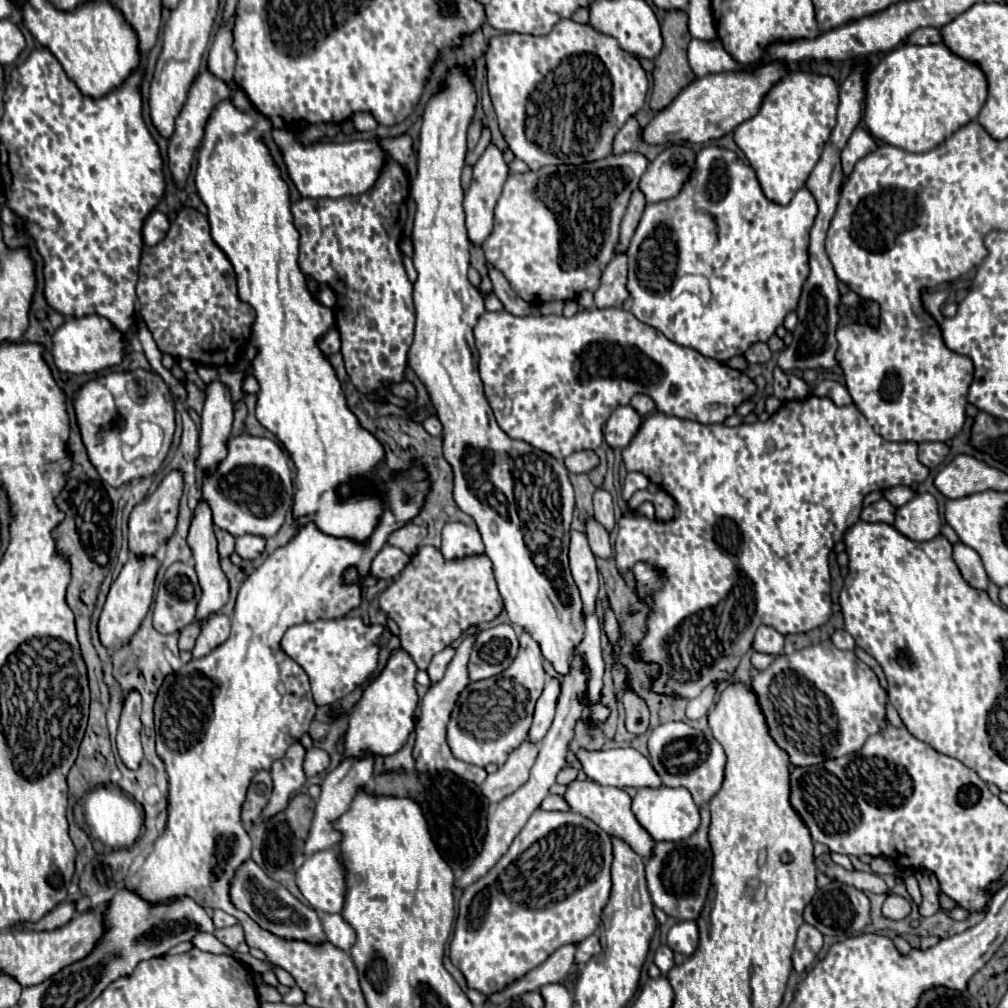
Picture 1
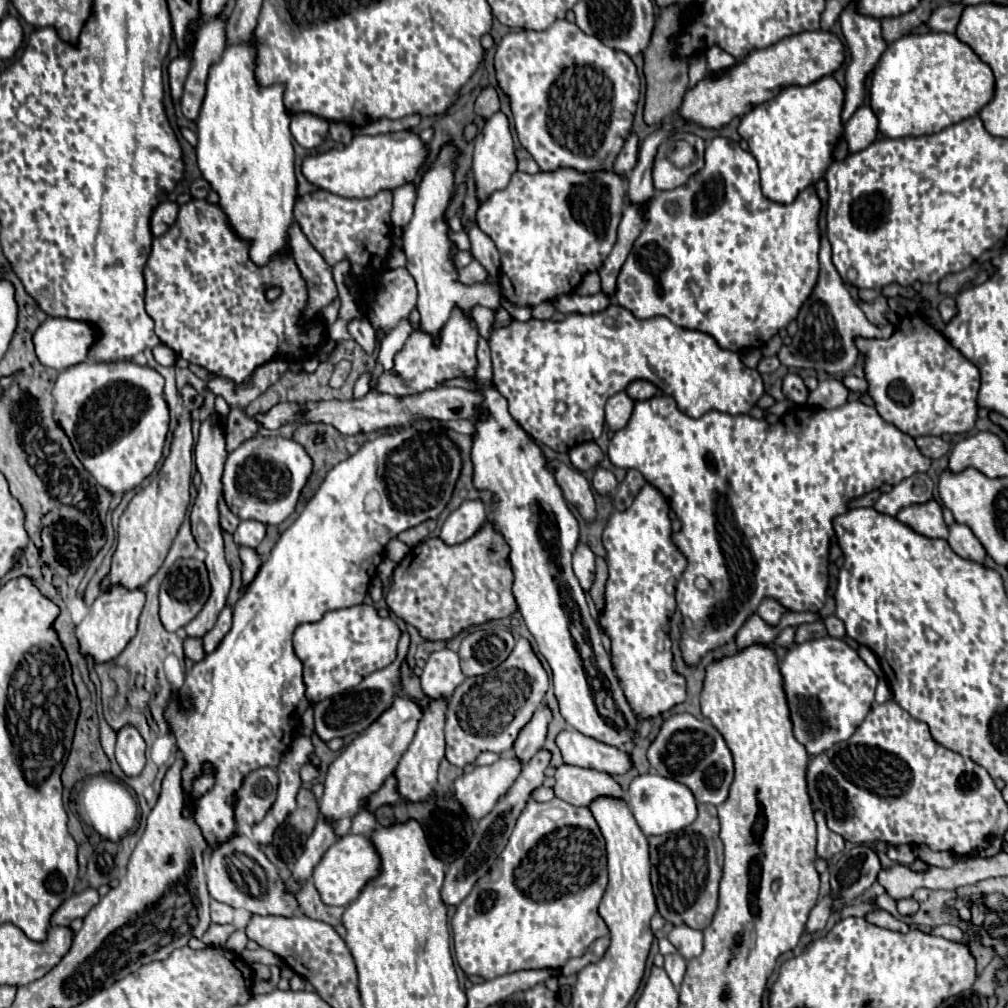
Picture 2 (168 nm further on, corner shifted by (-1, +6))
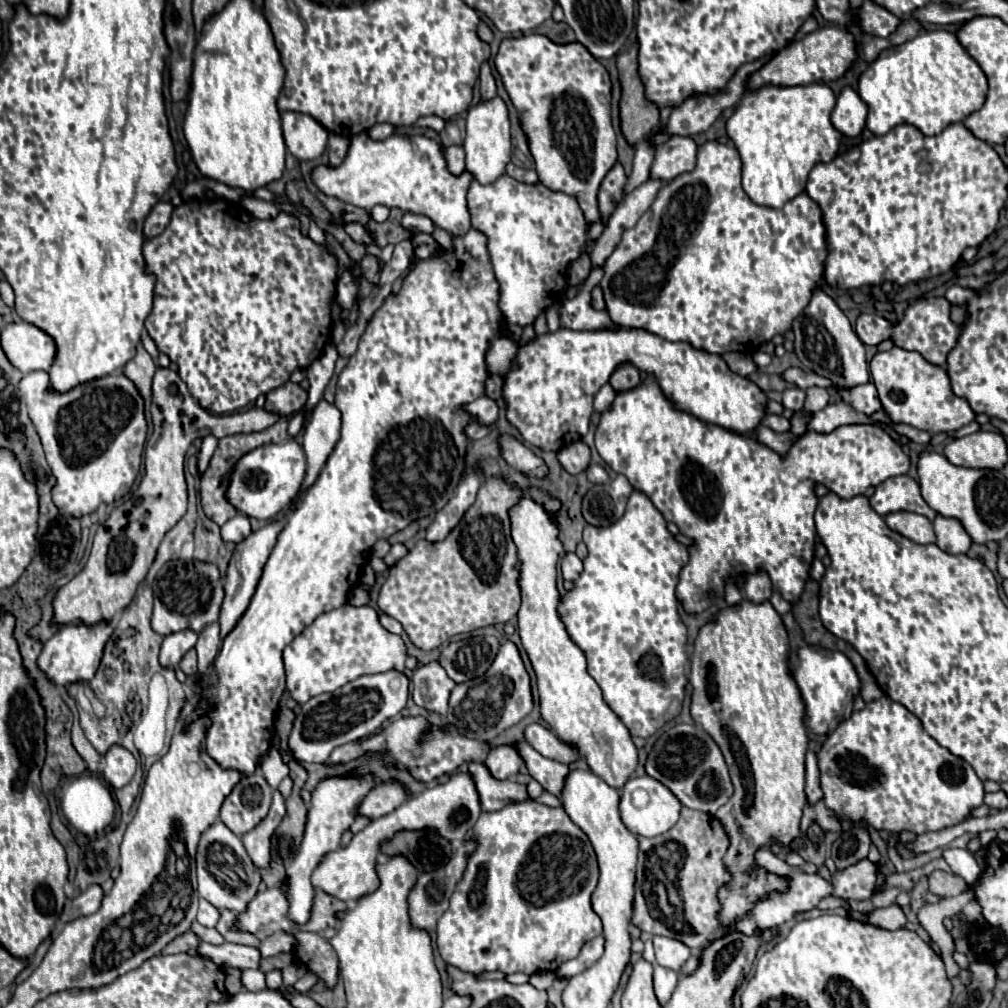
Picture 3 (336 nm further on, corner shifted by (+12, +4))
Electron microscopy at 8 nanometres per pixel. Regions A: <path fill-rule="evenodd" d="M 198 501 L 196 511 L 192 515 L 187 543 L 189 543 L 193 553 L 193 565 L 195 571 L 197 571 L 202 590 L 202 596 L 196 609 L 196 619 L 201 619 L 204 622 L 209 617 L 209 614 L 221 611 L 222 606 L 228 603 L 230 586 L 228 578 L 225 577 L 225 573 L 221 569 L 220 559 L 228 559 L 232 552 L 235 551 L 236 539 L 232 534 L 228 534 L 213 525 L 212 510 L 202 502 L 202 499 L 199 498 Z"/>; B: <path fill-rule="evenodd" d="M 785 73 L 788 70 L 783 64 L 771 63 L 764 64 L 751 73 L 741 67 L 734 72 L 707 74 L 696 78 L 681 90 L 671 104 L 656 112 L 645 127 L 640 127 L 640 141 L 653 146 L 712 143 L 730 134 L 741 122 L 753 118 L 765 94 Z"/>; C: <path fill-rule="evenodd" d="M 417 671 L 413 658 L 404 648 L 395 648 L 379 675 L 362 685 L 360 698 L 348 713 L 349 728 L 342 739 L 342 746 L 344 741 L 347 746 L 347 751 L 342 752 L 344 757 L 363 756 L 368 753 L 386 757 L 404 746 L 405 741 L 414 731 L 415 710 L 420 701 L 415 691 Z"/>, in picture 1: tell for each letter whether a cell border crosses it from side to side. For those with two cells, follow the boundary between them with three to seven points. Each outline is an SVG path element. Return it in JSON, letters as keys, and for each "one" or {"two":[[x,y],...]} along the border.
{"A":{"two":[[216,527],[213,532],[217,544],[216,550],[220,558]]},"B":"one","C":"one"}

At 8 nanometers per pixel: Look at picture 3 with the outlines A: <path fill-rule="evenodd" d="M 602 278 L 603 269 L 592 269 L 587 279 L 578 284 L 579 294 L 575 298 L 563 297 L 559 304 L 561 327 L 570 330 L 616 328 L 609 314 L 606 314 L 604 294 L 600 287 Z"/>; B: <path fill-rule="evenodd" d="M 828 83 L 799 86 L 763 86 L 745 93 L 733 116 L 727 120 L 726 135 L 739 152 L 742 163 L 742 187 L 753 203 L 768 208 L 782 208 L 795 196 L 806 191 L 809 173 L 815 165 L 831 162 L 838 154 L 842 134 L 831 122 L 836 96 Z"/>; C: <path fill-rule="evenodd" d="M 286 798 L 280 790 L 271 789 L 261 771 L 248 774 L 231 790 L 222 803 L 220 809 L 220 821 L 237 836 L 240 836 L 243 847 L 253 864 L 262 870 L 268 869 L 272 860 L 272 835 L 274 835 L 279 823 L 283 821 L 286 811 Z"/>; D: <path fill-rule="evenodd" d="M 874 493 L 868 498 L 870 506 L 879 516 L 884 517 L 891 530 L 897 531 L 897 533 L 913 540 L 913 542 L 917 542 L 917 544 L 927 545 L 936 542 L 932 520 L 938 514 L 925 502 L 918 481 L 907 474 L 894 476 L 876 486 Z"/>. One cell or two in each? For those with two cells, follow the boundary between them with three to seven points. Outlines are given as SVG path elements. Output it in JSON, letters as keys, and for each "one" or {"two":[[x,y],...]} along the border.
{"A":{"two":[[599,285],[595,285],[590,290],[589,303],[595,309],[605,310]]},"B":"one","C":{"two":[[273,789],[267,813],[251,829],[240,836]]},"D":{"two":[[883,516],[893,511],[906,510],[921,513],[931,520]]}}

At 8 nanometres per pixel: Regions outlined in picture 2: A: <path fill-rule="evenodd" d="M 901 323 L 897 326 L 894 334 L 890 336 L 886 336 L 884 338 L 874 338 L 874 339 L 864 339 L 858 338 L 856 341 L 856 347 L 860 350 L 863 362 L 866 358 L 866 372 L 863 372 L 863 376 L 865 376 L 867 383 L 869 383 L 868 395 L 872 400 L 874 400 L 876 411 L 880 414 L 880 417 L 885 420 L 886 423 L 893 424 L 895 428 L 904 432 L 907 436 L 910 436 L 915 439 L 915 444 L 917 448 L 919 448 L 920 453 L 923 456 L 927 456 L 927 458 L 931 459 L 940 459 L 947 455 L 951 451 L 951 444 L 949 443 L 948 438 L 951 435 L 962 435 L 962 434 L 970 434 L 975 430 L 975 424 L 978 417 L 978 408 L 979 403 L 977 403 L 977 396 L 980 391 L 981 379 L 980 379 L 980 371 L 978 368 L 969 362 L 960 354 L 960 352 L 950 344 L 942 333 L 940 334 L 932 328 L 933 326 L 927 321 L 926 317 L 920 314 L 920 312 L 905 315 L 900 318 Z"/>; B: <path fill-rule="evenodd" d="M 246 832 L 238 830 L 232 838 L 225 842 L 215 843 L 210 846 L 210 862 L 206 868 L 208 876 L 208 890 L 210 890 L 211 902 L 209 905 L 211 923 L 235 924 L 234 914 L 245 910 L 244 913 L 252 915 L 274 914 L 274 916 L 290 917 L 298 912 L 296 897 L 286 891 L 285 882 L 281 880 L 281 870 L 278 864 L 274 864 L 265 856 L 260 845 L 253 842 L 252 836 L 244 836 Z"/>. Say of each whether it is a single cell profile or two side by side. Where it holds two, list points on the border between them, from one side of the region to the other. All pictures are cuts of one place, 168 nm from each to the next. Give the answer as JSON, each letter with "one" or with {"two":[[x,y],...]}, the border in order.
{"A":{"two":[[946,436],[918,435],[914,438]]},"B":{"two":[[211,899],[227,903],[237,910]]}}

